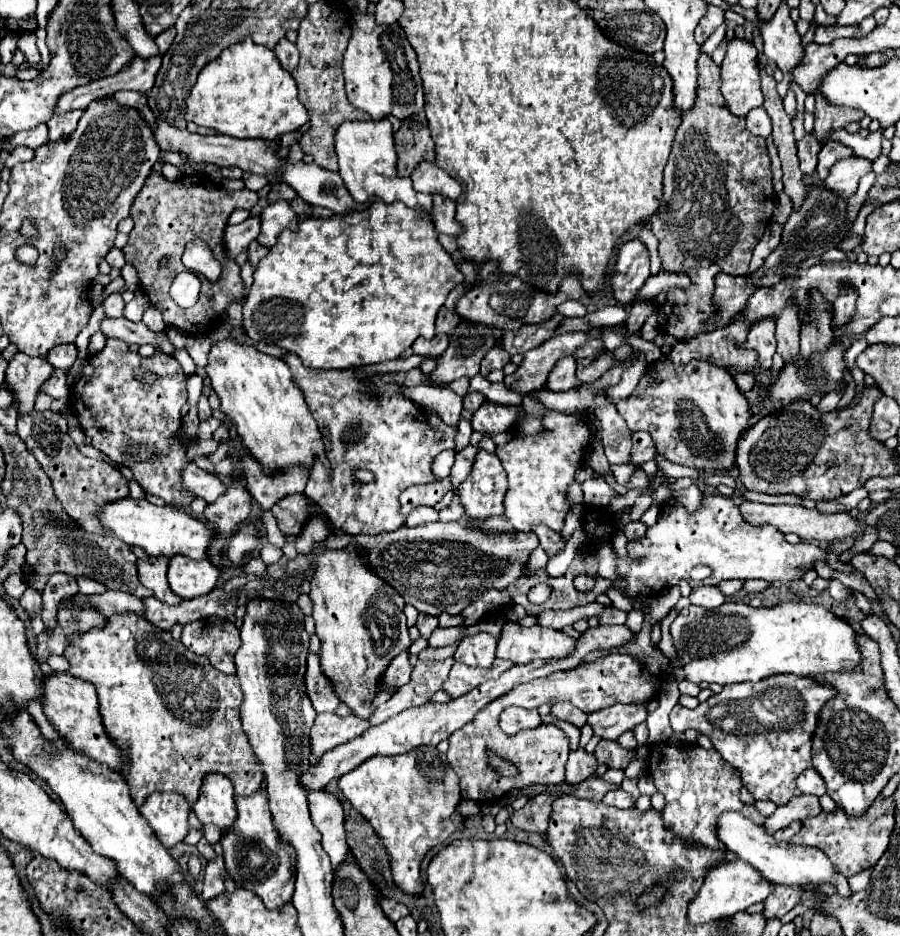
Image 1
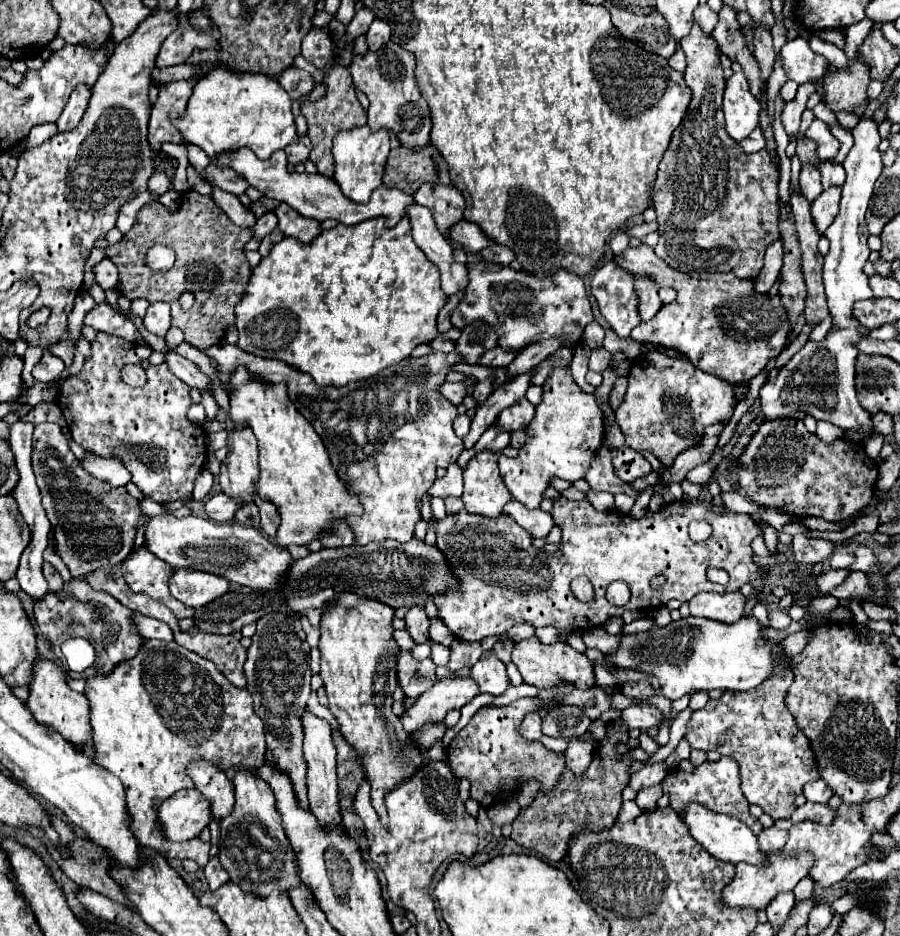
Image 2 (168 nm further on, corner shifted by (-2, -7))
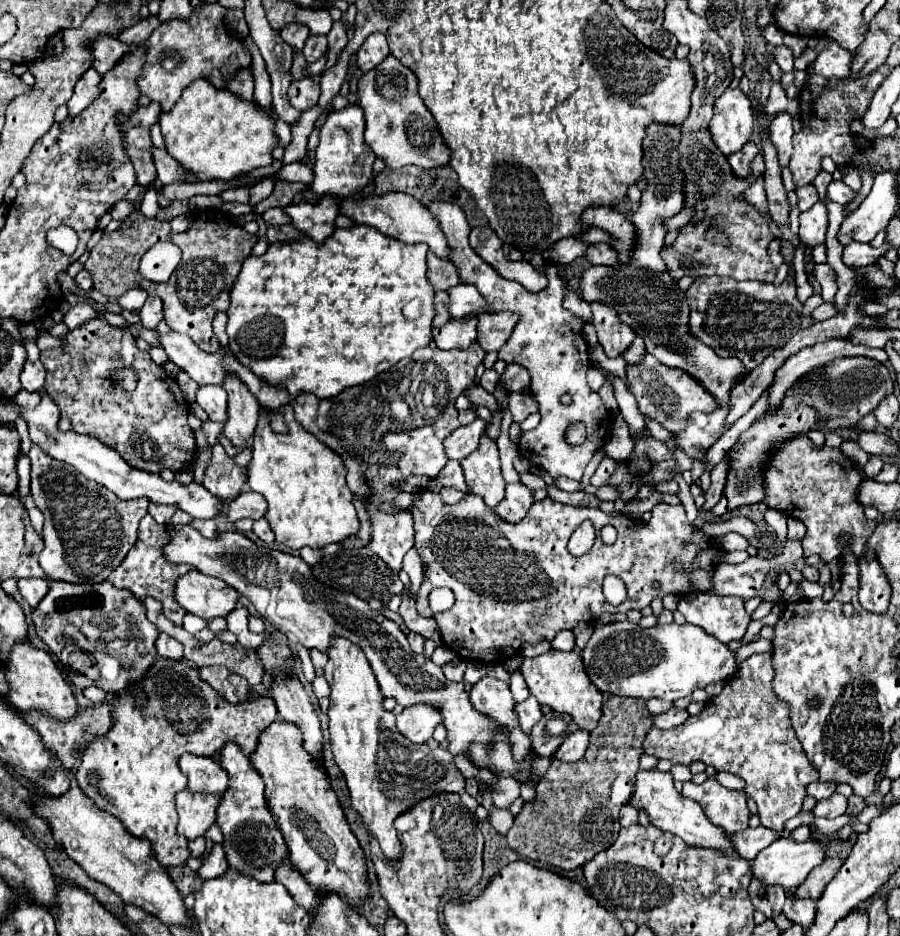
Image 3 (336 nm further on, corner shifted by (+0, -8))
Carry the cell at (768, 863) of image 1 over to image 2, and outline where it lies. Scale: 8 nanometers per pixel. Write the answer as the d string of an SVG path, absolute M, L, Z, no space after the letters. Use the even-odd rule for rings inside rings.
M692 802L684 814L682 814L684 824L688 826L688 830L692 832L692 838L696 842L700 842L700 846L704 846L704 850L708 854L712 854L714 858L722 860L722 862L730 862L730 864L738 864L738 862L748 862L748 864L760 864L764 854L758 848L758 840L752 834L752 830L748 826L744 826L744 822L740 822L738 818L730 818L726 814L718 814L712 812L704 806L700 806L698 802Z

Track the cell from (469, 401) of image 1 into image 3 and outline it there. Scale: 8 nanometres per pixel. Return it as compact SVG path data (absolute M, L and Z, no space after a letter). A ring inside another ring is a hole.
M488 369L488 371L484 371L484 375L482 375L482 379L480 379L480 385L488 391L488 393L494 393L494 387L496 387L496 383L498 383L498 373L494 371L494 369Z

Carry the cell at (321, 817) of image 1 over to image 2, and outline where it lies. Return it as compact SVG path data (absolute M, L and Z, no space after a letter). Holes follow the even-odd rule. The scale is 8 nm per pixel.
M304 710L300 716L304 722L304 760L306 760L306 782L308 782L308 800L310 810L318 816L322 824L340 824L340 808L338 808L338 782L336 782L336 748L332 744L330 726L326 720L314 716L310 710Z

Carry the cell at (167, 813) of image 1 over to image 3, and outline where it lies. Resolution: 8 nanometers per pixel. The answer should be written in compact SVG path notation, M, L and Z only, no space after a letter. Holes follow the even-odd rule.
M188 789L176 793L178 809L178 833L186 839L196 839L206 833L206 829L216 821L216 807L220 803L218 795L190 793Z

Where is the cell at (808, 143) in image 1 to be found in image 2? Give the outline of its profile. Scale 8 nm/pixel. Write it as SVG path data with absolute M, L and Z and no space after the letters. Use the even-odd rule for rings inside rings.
M804 166L800 172L800 188L804 198L816 200L822 194L822 184L820 184L820 172L812 166Z

